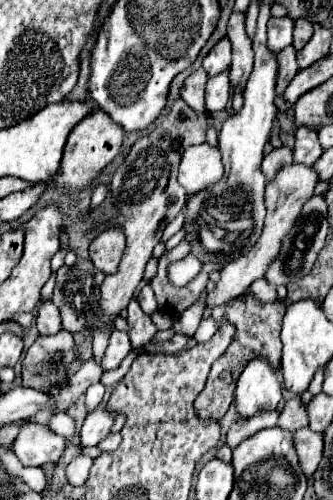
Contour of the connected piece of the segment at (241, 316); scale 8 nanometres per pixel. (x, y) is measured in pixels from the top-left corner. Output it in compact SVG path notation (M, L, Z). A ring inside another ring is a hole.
M251 292L235 298L227 310L225 310L225 318L229 322L235 322L237 326L237 338L235 342L227 348L227 352L217 358L213 362L211 374L207 378L207 386L205 390L199 394L199 398L195 400L195 414L199 418L207 418L207 420L219 420L225 416L229 404L233 402L235 396L235 386L237 380L243 372L243 368L247 366L249 360L253 358L265 358L267 362L271 362L271 366L277 370L281 364L281 340L279 340L279 332L281 332L281 322L285 316L285 302L271 302L265 304L261 300L257 300Z

